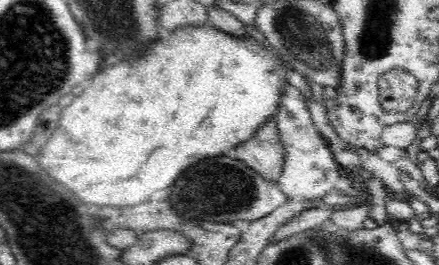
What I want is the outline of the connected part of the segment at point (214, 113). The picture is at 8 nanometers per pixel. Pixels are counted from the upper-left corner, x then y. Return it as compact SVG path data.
M210 23L206 26L182 26L182 28L174 30L170 40L154 42L142 58L132 60L132 62L114 64L114 66L106 68L104 72L100 72L98 78L94 76L88 92L74 100L74 110L72 110L72 104L62 110L60 126L52 134L52 140L46 142L46 148L40 150L38 162L54 180L58 180L66 188L70 188L86 204L116 208L136 206L149 201L154 192L160 192L164 188L172 186L176 182L176 178L182 174L182 170L186 170L188 166L192 166L192 164L196 164L208 156L224 155L234 146L241 145L242 142L254 137L256 130L264 125L268 119L275 116L286 81L285 65L253 37L247 35L246 38L236 38L232 34L218 30Z

